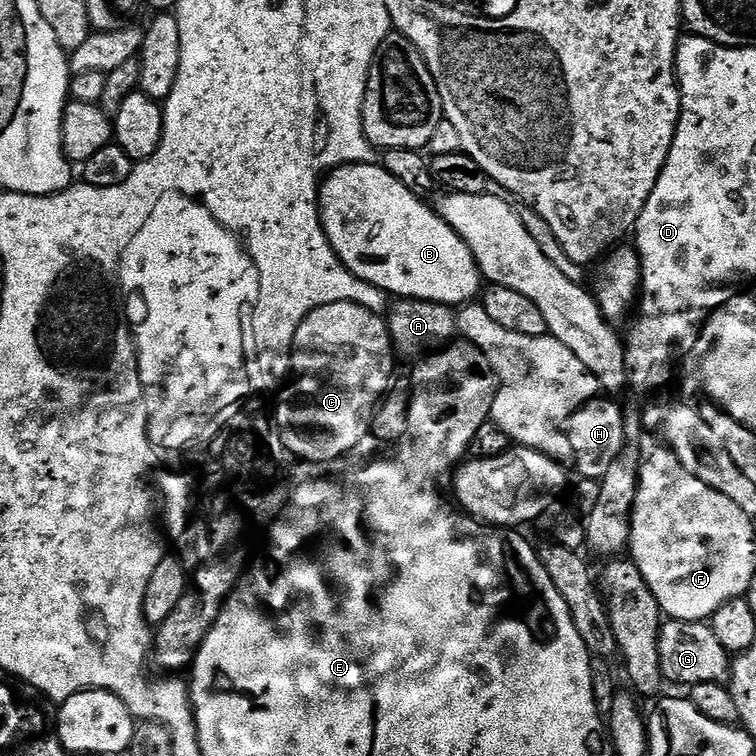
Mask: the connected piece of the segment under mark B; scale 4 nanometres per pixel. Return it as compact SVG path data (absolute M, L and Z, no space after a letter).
M379 163L374 164L343 164L341 168L333 168L325 175L320 186L320 198L318 207L320 210L320 224L324 227L326 238L330 246L336 251L341 262L358 278L370 282L376 288L381 288L389 297L403 298L405 300L429 300L435 304L446 304L449 306L463 306L475 301L482 292L482 277L480 268L476 265L474 254L466 246L466 242L456 233L452 227L442 219L439 211L435 207L427 208L425 202L419 195L407 189L406 186L390 174Z

